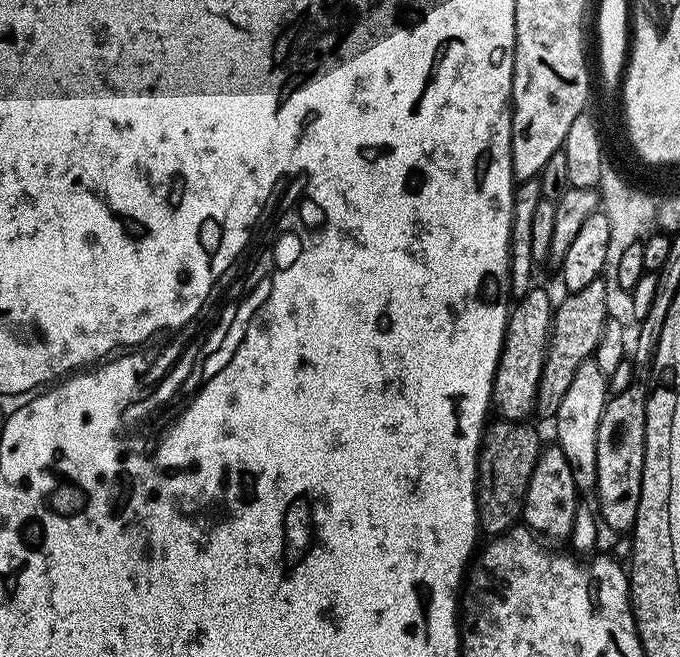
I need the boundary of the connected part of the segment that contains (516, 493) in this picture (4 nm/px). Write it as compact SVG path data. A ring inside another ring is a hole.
M496 418L485 427L476 463L476 510L480 513L479 531L488 532L489 537L508 531L521 519L524 511L530 474L534 474L542 447L539 434L530 425Z

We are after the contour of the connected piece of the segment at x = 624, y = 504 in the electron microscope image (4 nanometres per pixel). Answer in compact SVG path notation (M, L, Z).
M634 382L622 394L612 396L604 408L602 422L598 426L598 478L596 492L604 500L617 496L616 504L604 504L598 516L603 527L615 534L631 533L638 514L637 500L642 490L644 473L644 427L646 426L646 388Z

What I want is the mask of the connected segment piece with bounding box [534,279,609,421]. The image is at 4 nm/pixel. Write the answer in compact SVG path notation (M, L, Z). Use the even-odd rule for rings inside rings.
M603 279L590 282L590 286L582 286L582 290L568 292L565 300L555 305L552 314L552 332L548 336L548 353L542 366L542 378L538 382L535 415L551 421L555 417L562 398L566 398L566 390L570 390L570 382L574 382L574 374L578 374L578 366L593 359L599 340L602 338L604 324L609 317L606 308L607 283Z

